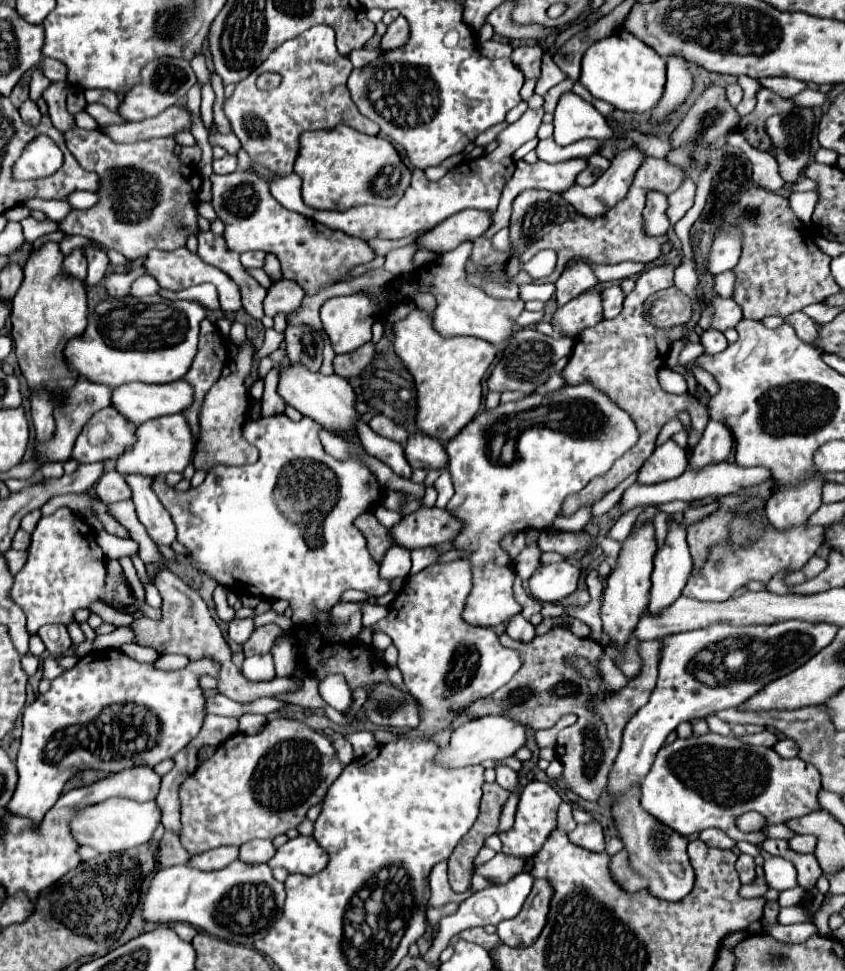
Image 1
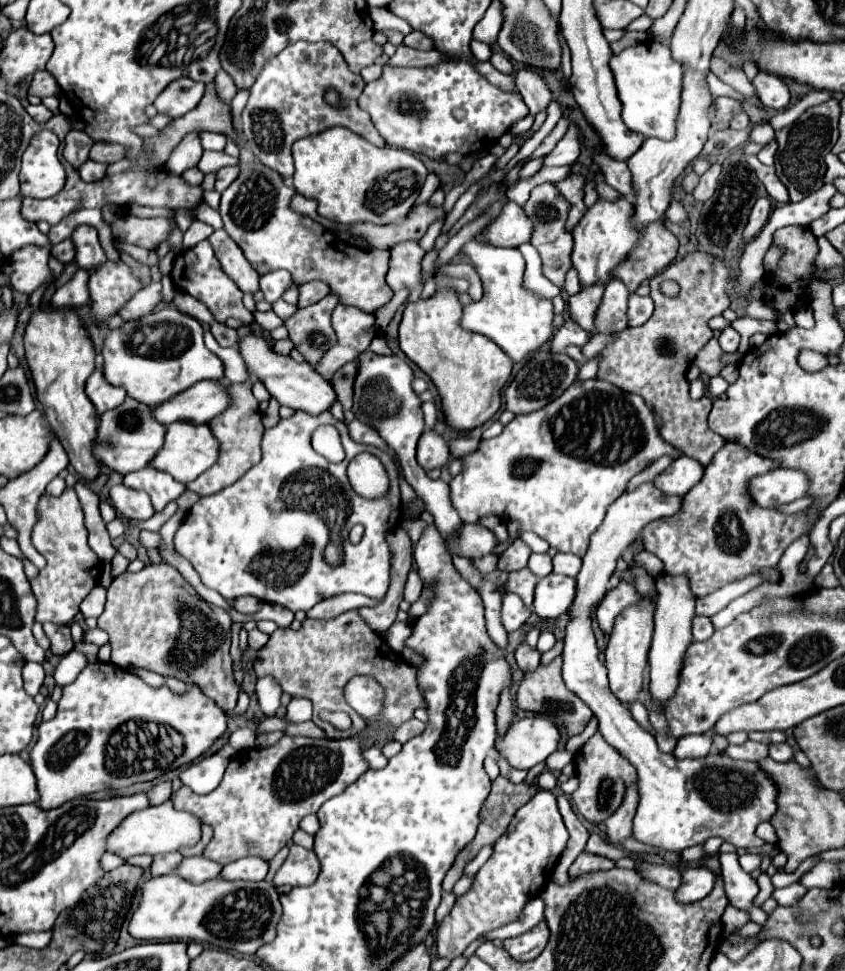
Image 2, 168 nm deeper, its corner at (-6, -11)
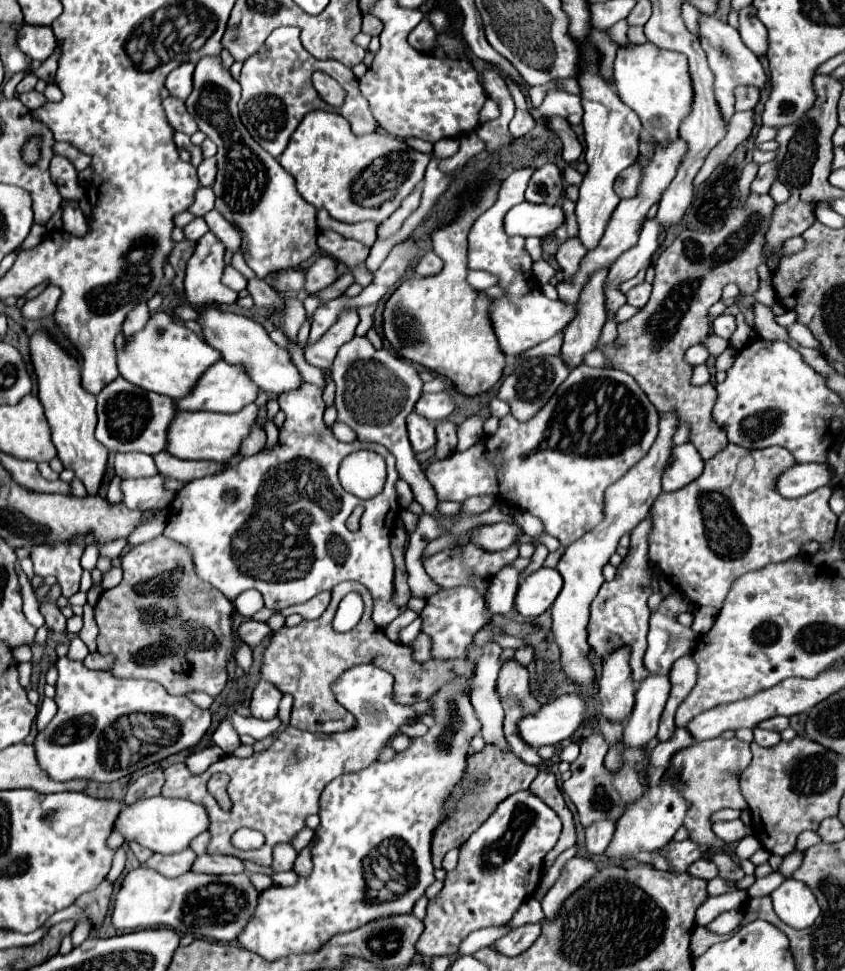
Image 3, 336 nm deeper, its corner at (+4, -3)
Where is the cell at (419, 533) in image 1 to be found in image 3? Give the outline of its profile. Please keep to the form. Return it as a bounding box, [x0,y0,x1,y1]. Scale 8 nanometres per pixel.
[471,523,523,551]

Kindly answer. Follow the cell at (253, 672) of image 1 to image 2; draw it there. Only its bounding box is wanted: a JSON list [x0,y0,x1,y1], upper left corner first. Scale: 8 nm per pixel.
[255,677,281,717]

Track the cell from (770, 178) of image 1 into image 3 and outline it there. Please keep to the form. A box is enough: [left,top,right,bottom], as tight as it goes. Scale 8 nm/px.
[769,181,791,203]

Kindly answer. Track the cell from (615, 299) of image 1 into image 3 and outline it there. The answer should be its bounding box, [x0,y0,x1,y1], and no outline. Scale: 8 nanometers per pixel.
[627,283,651,307]

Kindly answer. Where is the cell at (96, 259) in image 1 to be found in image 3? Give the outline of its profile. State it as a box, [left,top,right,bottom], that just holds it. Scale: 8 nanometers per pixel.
[61,201,87,235]

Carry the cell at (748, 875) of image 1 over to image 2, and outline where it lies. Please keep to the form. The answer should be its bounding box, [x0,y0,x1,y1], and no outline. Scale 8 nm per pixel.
[739,853,761,873]

